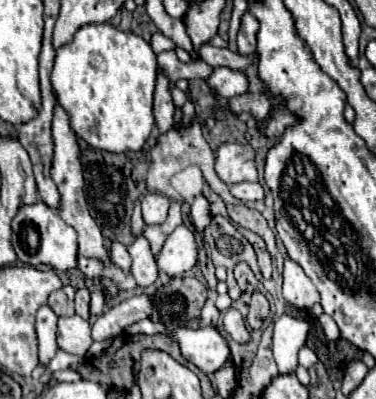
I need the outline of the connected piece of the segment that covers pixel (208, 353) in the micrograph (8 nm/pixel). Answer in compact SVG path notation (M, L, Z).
M140 321L126 329L126 333L146 333L146 335L166 335L180 345L186 361L194 363L206 375L218 371L230 355L224 337L216 329L190 331L190 327L172 327L160 321Z

